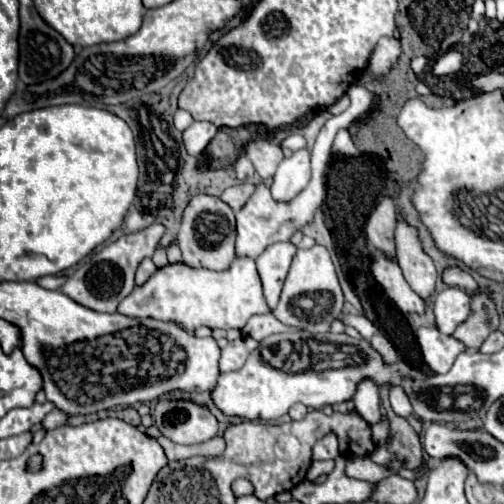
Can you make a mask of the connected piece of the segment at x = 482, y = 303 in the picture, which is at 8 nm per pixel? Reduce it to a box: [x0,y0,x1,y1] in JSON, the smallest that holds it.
[456,293,498,349]

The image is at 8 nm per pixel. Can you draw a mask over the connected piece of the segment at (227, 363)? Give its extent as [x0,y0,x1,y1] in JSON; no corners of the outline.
[220,335,258,371]

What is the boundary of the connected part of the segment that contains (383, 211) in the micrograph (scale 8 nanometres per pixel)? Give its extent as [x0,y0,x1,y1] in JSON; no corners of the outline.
[366,197,396,259]

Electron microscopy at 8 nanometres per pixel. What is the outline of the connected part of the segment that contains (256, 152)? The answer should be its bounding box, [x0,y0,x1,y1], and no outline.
[246,141,282,181]

